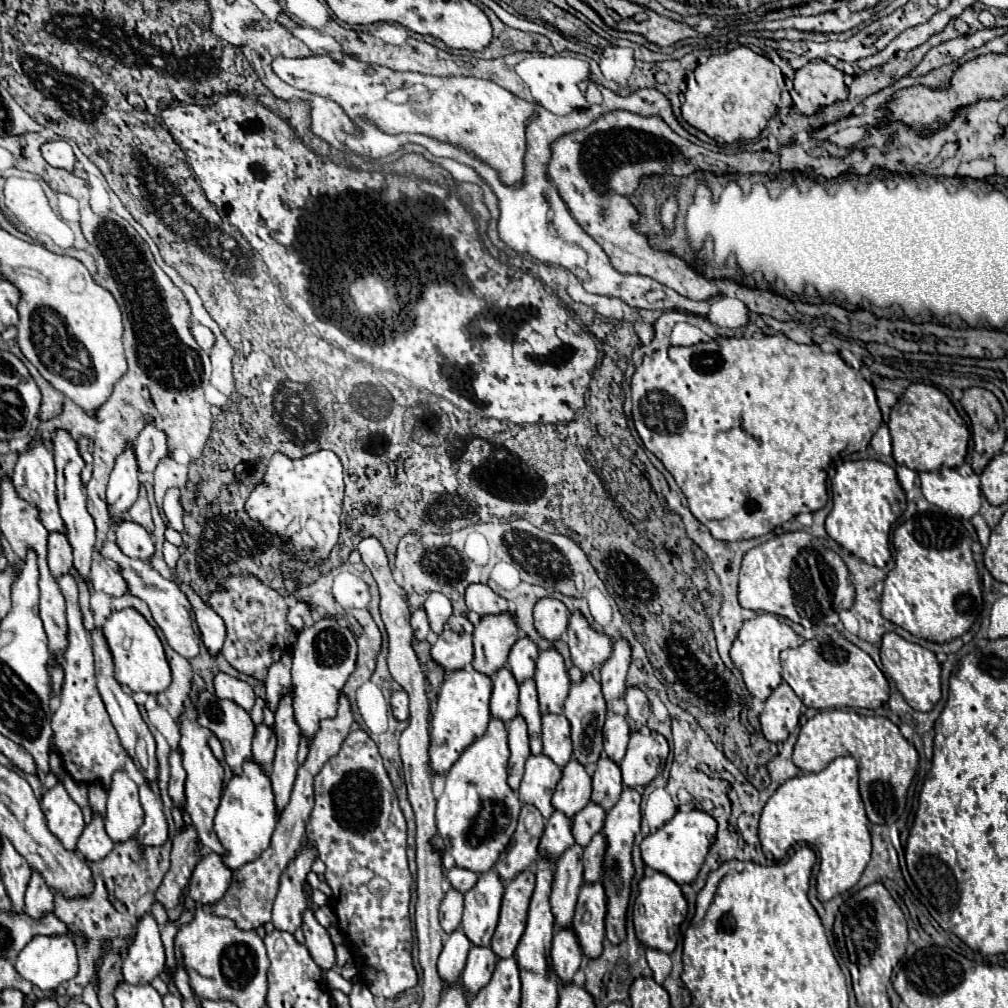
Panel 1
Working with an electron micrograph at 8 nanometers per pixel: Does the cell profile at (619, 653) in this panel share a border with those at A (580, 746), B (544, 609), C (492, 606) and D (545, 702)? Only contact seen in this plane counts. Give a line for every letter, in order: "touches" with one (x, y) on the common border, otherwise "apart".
A: touches (602, 693)
B: apart
C: apart
D: apart

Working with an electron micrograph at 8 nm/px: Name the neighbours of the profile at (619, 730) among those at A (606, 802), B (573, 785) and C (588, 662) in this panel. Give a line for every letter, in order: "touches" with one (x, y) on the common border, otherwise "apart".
A: touches (610, 758)
B: apart
C: apart

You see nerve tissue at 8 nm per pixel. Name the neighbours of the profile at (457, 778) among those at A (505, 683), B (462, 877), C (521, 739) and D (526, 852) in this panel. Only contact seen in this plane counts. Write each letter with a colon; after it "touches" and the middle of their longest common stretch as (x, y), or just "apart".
A: touches (499, 719)
B: touches (467, 869)
C: touches (507, 760)
D: touches (510, 837)

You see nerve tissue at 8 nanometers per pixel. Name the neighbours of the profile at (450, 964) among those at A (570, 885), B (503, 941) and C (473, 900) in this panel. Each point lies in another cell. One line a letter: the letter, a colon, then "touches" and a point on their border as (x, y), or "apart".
A: apart
B: apart
C: touches (466, 936)

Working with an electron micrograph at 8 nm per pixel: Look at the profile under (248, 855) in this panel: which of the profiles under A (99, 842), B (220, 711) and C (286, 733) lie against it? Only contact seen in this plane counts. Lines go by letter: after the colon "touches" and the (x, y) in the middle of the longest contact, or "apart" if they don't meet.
A: apart
B: touches (242, 766)
C: touches (273, 795)

